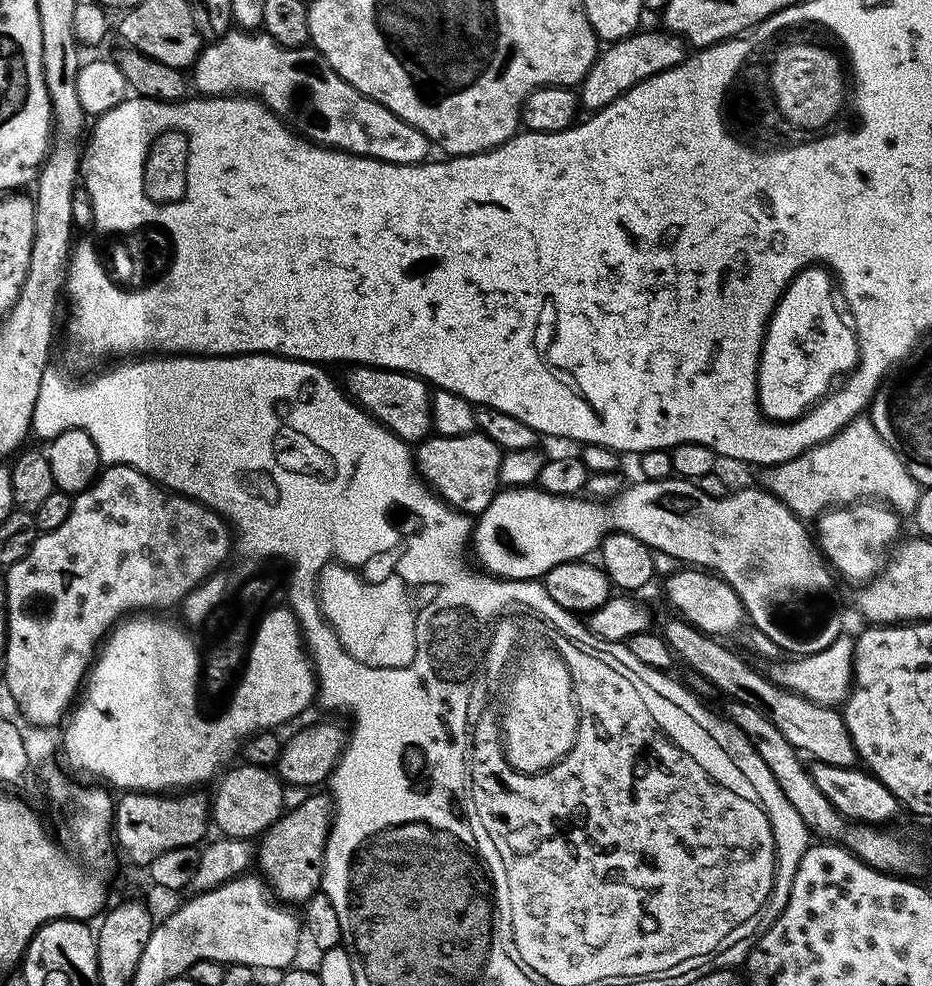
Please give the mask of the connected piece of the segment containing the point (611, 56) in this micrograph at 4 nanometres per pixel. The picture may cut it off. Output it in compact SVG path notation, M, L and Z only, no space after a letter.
M637 30L631 36L621 40L613 40L608 48L599 53L590 66L586 78L578 85L580 103L585 109L599 110L610 102L614 102L626 90L630 90L638 82L646 78L654 78L654 74L662 74L671 68L677 68L686 58L686 41L682 36L675 36L673 32L659 30L660 32L644 32Z

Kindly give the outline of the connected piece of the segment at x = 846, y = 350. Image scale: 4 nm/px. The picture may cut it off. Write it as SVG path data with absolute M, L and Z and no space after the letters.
M812 260L786 282L786 290L778 294L778 302L770 306L760 334L760 384L758 384L758 416L764 426L792 426L834 394L846 390L862 364L860 328L850 298L844 290L844 278L826 260Z

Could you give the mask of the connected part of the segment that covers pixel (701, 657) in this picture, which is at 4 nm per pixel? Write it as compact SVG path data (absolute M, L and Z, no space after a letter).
M683 618L675 619L665 622L662 635L670 646L673 657L677 661L682 660L691 669L691 673L703 677L709 685L713 684L721 692L721 697L746 702L746 706L751 706L770 718L770 722L778 726L778 731L786 737L790 746L796 748L797 753L818 762L826 762L830 766L857 767L856 747L846 730L844 713L839 707L816 704L802 694L781 688L779 684L768 679L763 671L755 672L738 653L731 652L724 645L727 643L706 632L699 632Z

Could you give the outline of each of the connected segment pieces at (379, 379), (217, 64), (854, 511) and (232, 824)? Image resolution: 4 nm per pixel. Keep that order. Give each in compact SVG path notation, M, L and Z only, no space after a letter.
M352 366L342 376L342 384L349 396L370 415L389 428L395 436L409 442L427 440L433 435L432 431L432 392L429 385L421 380L419 376L411 376L409 372L391 372L388 368L365 368L363 366Z
M233 30L219 36L217 40L207 41L201 47L200 56L190 69L190 80L195 91L196 88L200 91L197 93L201 97L230 96L239 90L263 100L268 109L293 132L314 144L323 144L325 148L339 148L342 152L369 156L375 160L384 160L388 164L423 164L429 159L430 142L417 128L386 110L386 106L354 90L354 86L334 74L331 66L311 46L284 48L262 30Z
M857 502L828 509L815 521L814 536L825 561L837 573L840 571L848 580L868 582L880 572L890 549L901 539L900 523L901 517L883 502Z
M241 762L237 768L231 768L219 777L215 785L216 797L213 795L210 800L210 816L214 821L215 831L217 828L221 837L238 840L259 837L267 832L269 826L285 811L285 785L272 768L259 768L247 762Z

